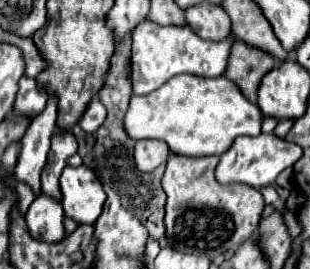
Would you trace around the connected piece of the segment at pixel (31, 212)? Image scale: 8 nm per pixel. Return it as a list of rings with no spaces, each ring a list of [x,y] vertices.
[[[40,192],[34,198],[34,202],[26,212],[26,224],[30,234],[46,242],[58,242],[64,238],[66,232],[62,220],[64,212],[60,208],[60,202],[52,196],[44,196],[44,192]]]

